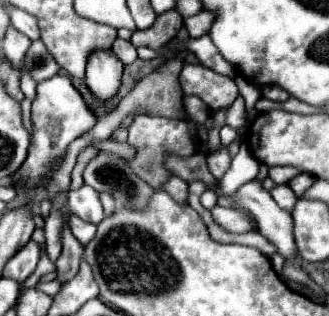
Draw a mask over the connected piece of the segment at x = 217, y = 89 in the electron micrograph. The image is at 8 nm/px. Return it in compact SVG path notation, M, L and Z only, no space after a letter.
M185 64L179 82L187 96L199 96L211 110L229 108L239 94L233 78L221 76L201 64Z

